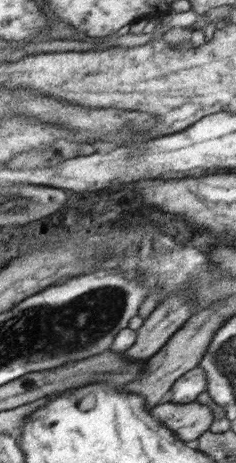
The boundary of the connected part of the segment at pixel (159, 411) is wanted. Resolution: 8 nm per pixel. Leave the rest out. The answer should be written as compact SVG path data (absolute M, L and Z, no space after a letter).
M197 401L185 404L167 402L155 405L151 413L160 419L177 438L185 442L205 434L212 421L209 407Z

